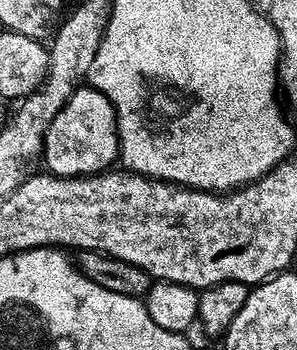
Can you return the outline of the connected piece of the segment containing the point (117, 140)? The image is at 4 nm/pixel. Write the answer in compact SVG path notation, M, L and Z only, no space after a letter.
M80 87L66 101L66 105L55 115L54 122L47 127L44 141L43 165L55 177L87 177L95 173L106 172L114 160L118 160L121 151L121 136L117 134L117 113L113 105L92 87Z

